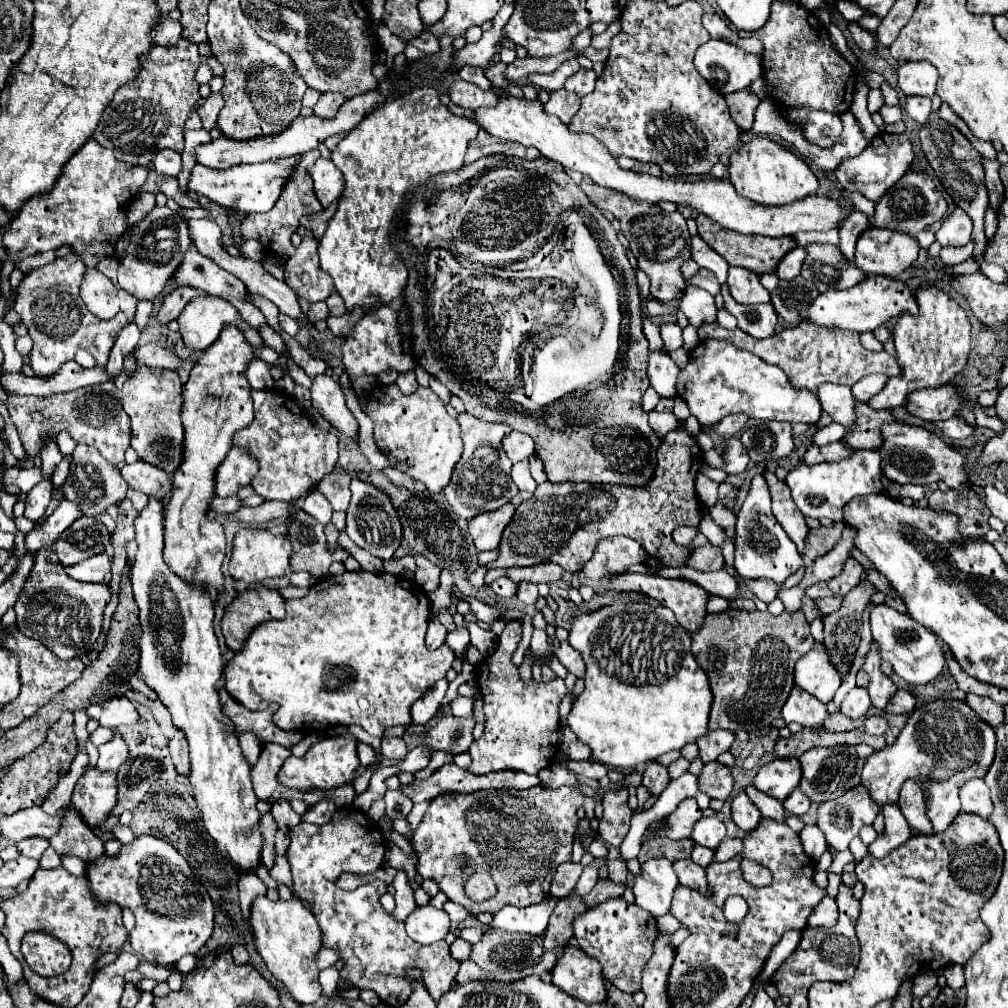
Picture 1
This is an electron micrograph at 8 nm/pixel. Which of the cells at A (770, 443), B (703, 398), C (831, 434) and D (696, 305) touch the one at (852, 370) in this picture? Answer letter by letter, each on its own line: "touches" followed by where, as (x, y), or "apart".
A: apart
B: touches (762, 360)
C: apart
D: touches (706, 323)

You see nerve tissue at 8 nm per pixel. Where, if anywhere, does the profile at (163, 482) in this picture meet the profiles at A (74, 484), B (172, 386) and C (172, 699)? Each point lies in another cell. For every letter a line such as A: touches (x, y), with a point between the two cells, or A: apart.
A: touches (123, 479)
B: touches (156, 466)
C: touches (158, 500)

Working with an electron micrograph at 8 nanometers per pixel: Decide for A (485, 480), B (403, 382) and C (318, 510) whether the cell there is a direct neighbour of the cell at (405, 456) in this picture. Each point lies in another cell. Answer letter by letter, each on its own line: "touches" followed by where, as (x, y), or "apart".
A: touches (460, 455)
B: touches (402, 392)
C: apart

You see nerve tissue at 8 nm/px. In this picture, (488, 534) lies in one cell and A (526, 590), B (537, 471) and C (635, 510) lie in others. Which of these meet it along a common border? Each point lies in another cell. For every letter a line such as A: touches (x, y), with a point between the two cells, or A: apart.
A: apart
B: apart
C: touches (505, 528)

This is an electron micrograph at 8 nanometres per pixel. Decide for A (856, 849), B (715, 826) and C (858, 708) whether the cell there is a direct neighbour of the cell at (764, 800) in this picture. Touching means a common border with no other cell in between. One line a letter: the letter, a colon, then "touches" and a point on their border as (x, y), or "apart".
A: apart
B: apart
C: apart

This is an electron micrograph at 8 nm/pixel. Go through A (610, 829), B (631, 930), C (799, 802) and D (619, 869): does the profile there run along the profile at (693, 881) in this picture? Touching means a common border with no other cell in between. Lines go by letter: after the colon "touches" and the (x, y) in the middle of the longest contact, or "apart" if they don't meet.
A: apart
B: apart
C: apart
D: apart

